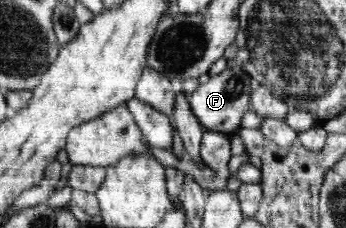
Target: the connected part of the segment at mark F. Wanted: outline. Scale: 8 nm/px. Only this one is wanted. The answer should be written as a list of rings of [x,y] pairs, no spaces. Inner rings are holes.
[[[240,64],[233,69],[225,69],[220,75],[207,76],[188,97],[191,112],[204,129],[231,135],[240,128],[244,114],[250,110],[250,95],[254,86],[251,76],[243,71]]]

